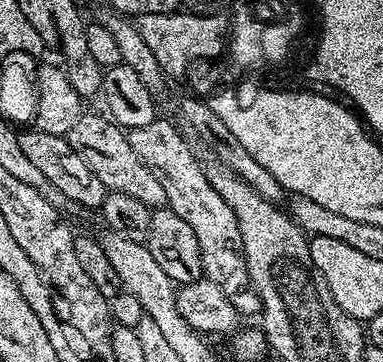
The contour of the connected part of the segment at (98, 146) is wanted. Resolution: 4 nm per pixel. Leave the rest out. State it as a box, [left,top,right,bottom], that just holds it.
[68,113,166,209]

